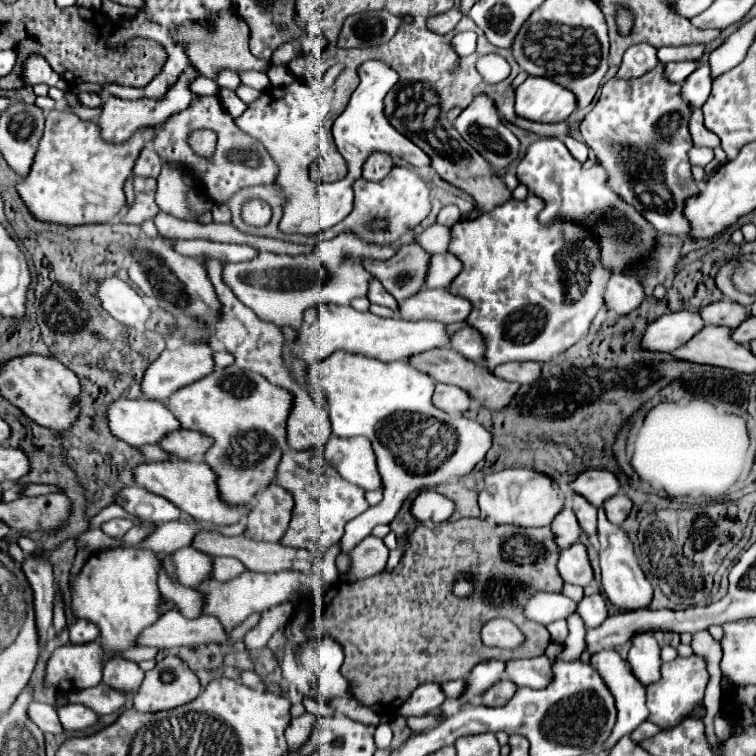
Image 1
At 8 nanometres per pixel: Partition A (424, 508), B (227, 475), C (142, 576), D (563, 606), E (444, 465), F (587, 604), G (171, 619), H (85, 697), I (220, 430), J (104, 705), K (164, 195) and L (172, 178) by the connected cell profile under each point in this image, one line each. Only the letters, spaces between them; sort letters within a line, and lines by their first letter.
A
B I
C
D
E
F
G
H J
K L

